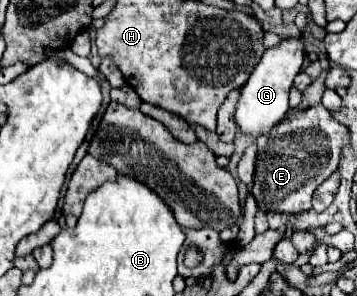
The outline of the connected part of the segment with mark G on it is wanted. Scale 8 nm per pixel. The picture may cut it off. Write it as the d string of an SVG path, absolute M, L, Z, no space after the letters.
M301 37L281 39L279 45L265 49L265 53L259 59L259 63L255 65L249 81L245 83L243 95L237 103L235 119L237 119L241 133L259 137L259 135L269 133L271 127L275 127L281 121L281 117L289 109L289 89L291 89L295 75L299 73L299 69L303 65L303 59L305 59L305 45L303 45Z

